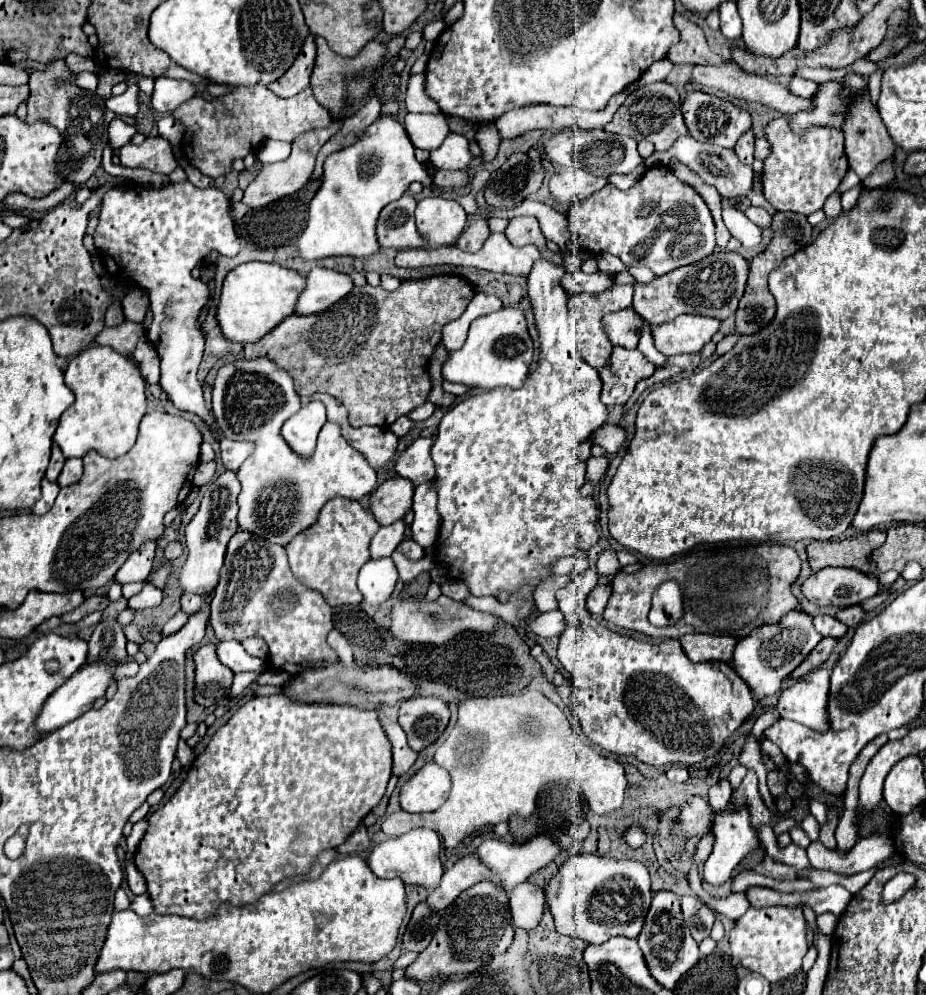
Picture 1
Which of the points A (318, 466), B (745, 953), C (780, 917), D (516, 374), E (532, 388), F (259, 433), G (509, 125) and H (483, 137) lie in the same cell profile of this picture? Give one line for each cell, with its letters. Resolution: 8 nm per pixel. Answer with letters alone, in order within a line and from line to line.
A F
B C
D
E
G
H

